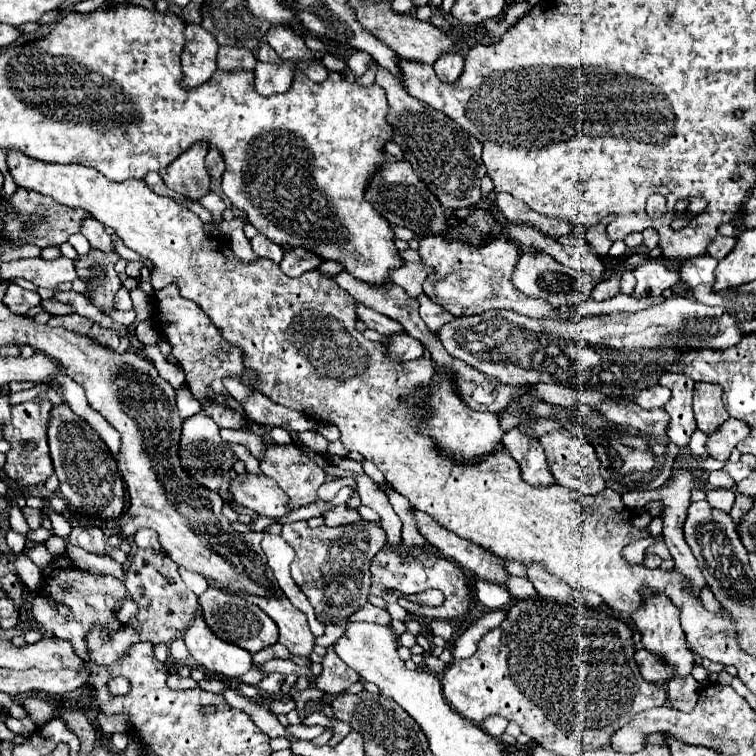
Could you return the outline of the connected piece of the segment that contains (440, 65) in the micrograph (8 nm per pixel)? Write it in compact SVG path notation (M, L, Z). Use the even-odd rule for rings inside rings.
M447 52L443 54L443 58L439 58L435 64L433 64L439 80L443 82L455 82L461 72L463 72L463 56L457 54L457 52Z

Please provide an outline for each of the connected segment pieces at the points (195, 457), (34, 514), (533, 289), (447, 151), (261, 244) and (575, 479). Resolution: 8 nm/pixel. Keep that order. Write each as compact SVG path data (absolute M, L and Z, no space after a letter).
M205 410L197 412L195 416L191 416L183 422L183 438L179 440L179 456L183 462L183 470L187 470L187 474L191 474L191 478L195 478L201 486L205 486L207 490L213 490L213 492L219 492L223 474L231 472L233 464L237 460L233 450L221 438L219 426L207 416Z
M23 508L23 516L25 516L25 520L27 520L27 524L31 526L31 530L37 530L39 527L42 526L42 518L43 515L36 508Z
M525 252L519 256L519 262L513 270L513 278L511 282L517 286L519 292L523 292L525 296L531 298L543 298L547 302L551 302L553 306L577 306L589 300L591 290L595 286L595 282L591 282L591 276L579 270L571 270L559 262L555 262L551 256L547 254L539 254L539 252Z
M379 64L377 84L387 92L389 112L385 120L393 128L393 142L401 146L405 160L411 162L411 166L419 174L419 180L437 196L437 200L445 208L457 210L473 206L481 198L479 182L487 174L485 164L481 162L483 144L479 144L475 136L457 126L443 112L433 110L431 106L409 96L399 80Z
M257 234L253 240L251 240L251 246L253 246L253 252L261 258L269 258L273 262L281 262L283 260L283 250L279 244L271 242L267 236L263 234Z
M553 430L553 432L547 432L545 436L541 436L539 442L545 450L551 474L555 476L557 484L567 486L583 496L595 496L605 490L605 482L599 474L599 458L595 456L595 450L587 440L577 438L567 430Z

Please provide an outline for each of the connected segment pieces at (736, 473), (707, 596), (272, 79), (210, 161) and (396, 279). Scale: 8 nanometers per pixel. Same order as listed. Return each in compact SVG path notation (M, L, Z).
M725 462L723 472L727 472L735 482L741 482L741 480L745 480L745 478L751 474L751 468L745 466L745 464L741 464L741 462L737 462L737 464L733 464L733 462Z
M707 583L705 584L703 590L701 590L700 596L701 596L703 606L705 607L706 610L713 613L719 612L720 604L717 602L717 600L713 596L711 590L709 590L709 586Z
M257 62L255 66L255 90L261 96L273 96L273 94L283 94L291 86L291 72L295 64L281 62L277 66L267 64L267 62Z
M209 148L209 154L207 154L207 172L209 176L213 178L221 178L223 172L225 172L225 162L223 162L223 156L217 148Z
M405 262L401 268L395 268L389 272L389 278L393 284L399 284L411 298L417 298L423 292L423 282L431 274L427 266L419 262Z

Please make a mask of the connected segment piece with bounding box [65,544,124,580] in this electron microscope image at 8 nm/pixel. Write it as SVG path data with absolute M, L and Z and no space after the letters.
M67 544L67 556L77 562L77 568L81 566L83 570L91 572L91 574L111 574L120 580L123 580L124 568L121 564L115 564L113 560L105 558L105 556L97 556L97 554L89 554L77 546Z

